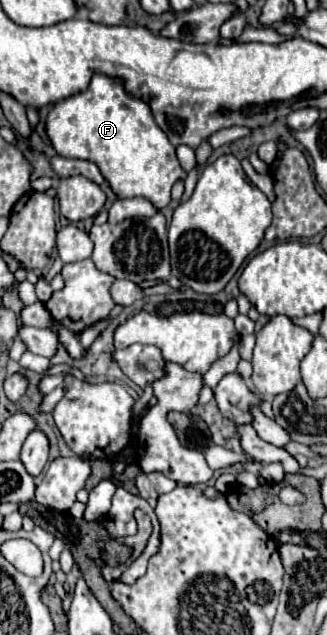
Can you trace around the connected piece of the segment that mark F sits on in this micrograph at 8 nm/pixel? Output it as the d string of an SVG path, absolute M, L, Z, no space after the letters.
M95 74L85 92L57 102L47 116L45 132L59 156L95 162L119 198L143 196L161 210L171 202L173 184L187 178L175 156L175 146L155 124L149 106L129 96L121 80L105 74Z

